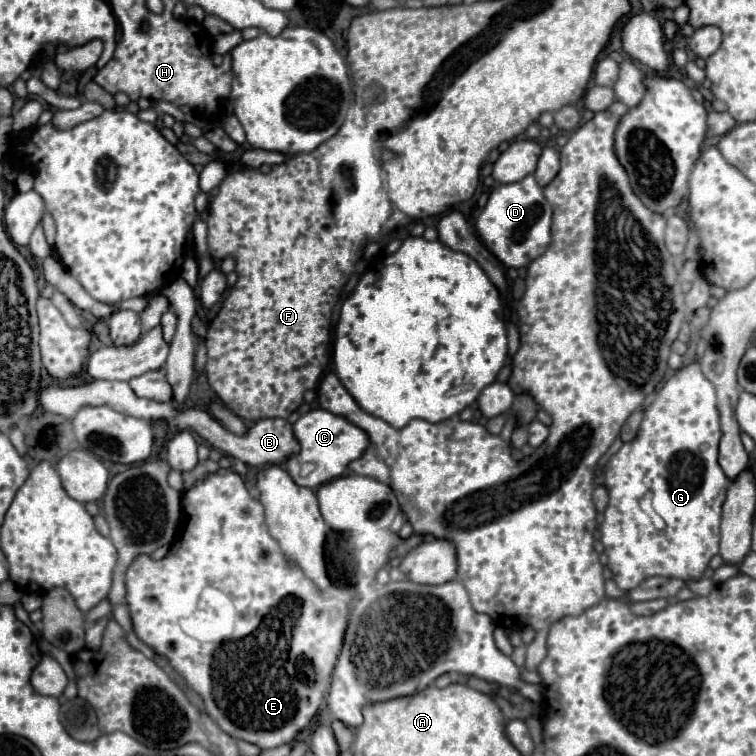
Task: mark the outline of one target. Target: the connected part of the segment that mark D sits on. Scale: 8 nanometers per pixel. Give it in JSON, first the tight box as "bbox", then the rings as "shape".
{"bbox":[475,176,551,268],"shape":[[[533,176],[513,184],[499,184],[491,190],[491,196],[483,212],[475,220],[475,228],[485,246],[505,264],[523,268],[545,252],[551,244],[551,206],[543,196],[543,190]]]}

